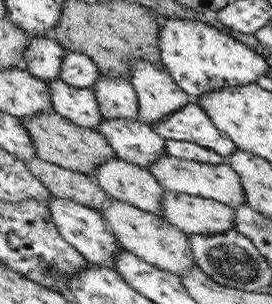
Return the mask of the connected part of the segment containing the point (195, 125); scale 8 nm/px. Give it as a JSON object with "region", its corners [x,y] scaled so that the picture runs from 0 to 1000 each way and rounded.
{"region":[[[706,332],[618,382],[603,401],[555,408],[563,428],[614,461],[658,461],[750,477],[813,513],[838,516],[871,474],[849,451],[794,421],[790,401],[754,362]]]}

